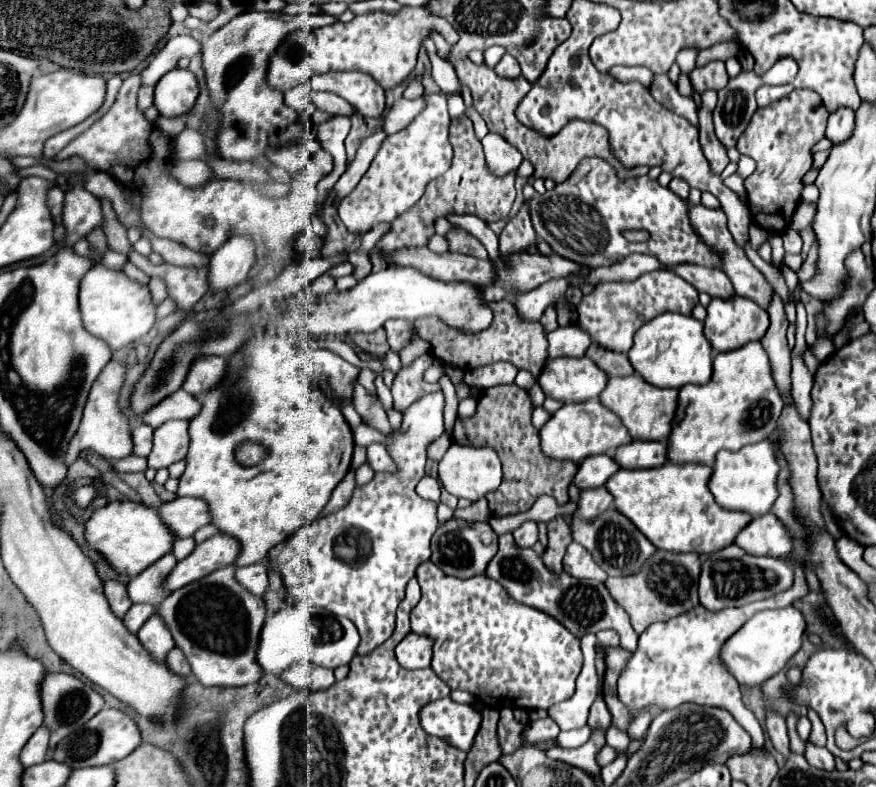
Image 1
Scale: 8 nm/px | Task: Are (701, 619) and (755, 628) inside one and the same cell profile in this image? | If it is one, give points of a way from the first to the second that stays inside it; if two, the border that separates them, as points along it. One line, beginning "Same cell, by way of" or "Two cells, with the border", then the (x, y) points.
Two cells, with the border (740, 685), (721, 656), (722, 649), (727, 640), (760, 611), (795, 605)

